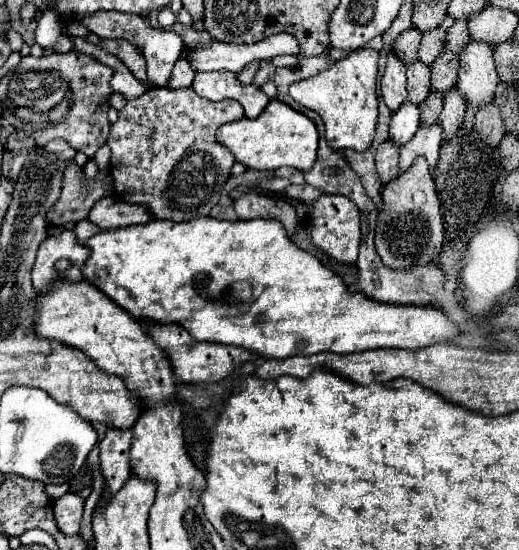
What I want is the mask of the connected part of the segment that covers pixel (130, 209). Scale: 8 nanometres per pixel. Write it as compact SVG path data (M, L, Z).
M102 197L88 215L88 221L98 225L102 231L114 231L124 229L130 225L148 223L152 217L148 215L146 207L140 205L128 205L120 201L118 197Z

